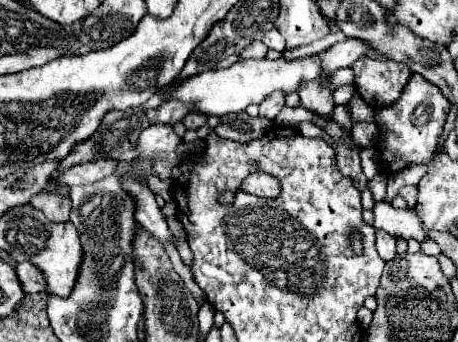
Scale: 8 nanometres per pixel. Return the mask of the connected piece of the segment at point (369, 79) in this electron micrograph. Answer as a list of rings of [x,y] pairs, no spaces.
[[[360,57],[354,65],[354,87],[374,109],[394,103],[410,79],[410,69],[396,61]]]

